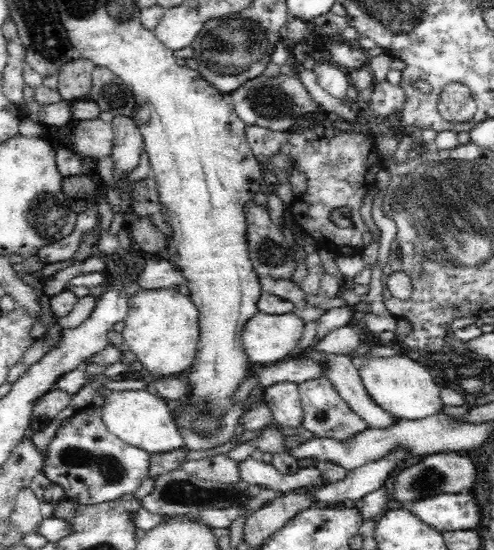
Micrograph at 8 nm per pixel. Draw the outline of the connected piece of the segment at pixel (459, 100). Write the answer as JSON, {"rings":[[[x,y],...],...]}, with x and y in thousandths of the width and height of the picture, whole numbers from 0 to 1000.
{"rings":[[[905,149],[887,173],[885,200],[909,222],[945,222],[966,200],[955,165],[933,149]]]}

